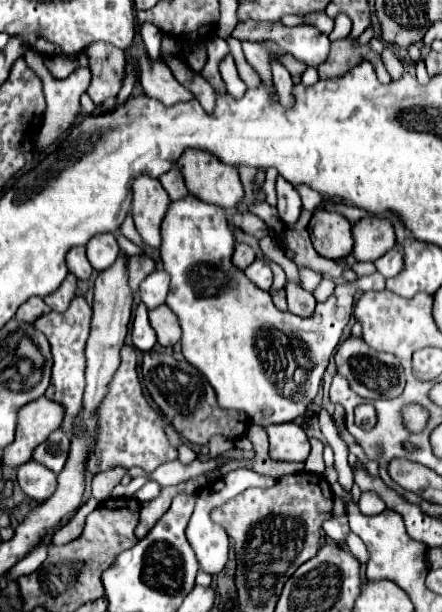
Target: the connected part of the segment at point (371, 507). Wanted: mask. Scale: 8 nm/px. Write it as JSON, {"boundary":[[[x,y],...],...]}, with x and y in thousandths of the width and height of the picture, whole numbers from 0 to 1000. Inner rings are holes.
{"boundary":[[[821,806],[812,815],[812,828],[817,828],[817,838],[826,842],[853,842],[871,832],[862,812],[853,812],[848,806]]]}

